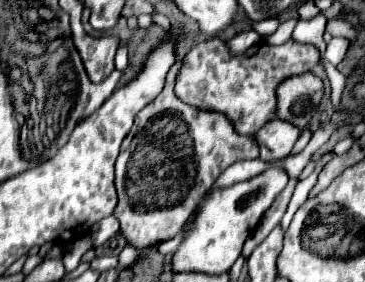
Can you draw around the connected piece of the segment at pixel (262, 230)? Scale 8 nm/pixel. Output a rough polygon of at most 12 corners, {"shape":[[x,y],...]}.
{"shape":[[289,180],[263,215],[243,253],[249,259],[259,243],[280,223],[298,182]]}

